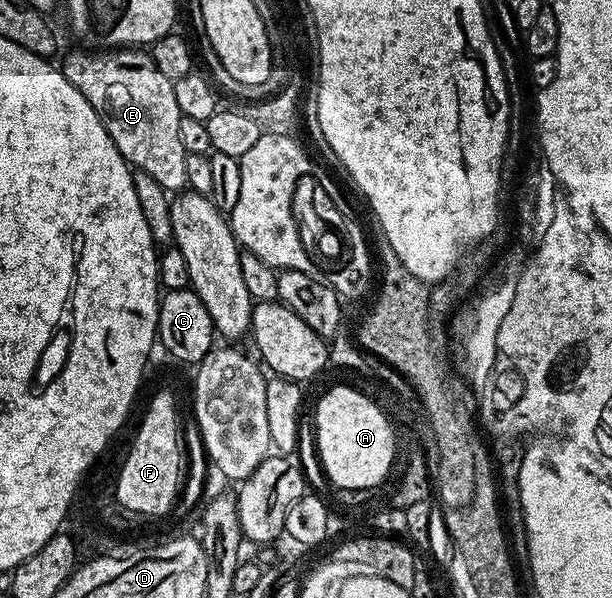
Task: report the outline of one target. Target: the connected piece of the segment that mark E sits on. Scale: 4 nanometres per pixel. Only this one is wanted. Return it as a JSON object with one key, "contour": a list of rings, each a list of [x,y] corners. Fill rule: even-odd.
{"contour":[[[75,48],[72,54],[67,54],[61,61],[61,69],[65,80],[89,100],[93,112],[105,124],[113,144],[121,152],[121,156],[127,161],[127,165],[153,176],[153,180],[168,192],[179,192],[187,186],[185,176],[185,159],[188,154],[185,148],[181,148],[181,135],[177,132],[181,128],[183,113],[177,108],[177,96],[175,84],[172,79],[157,68],[157,64],[151,59],[150,53],[143,48],[99,48],[94,52],[88,52],[83,48]]]}

